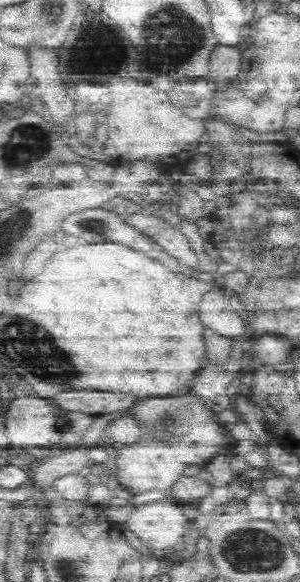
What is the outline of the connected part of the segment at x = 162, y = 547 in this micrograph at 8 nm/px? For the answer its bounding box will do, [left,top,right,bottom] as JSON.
[122,500,189,555]

